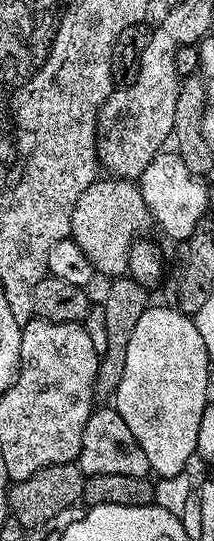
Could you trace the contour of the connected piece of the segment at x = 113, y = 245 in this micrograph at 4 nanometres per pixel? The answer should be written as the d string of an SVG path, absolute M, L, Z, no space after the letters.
M99 178L93 184L76 198L76 210L72 210L72 226L70 227L70 236L84 250L84 255L88 257L88 262L92 262L95 273L99 277L117 278L127 275L129 266L129 252L135 241L143 234L146 227L151 227L150 211L142 197L142 189L133 180L124 180L121 178Z

